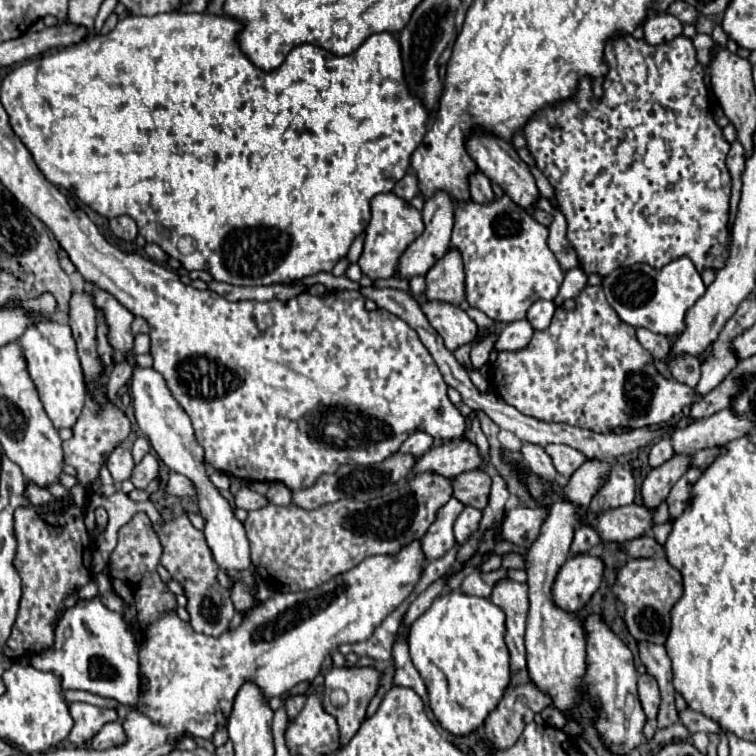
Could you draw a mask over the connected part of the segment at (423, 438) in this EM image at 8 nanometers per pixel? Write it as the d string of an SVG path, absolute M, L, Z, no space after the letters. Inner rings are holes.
M413 432L401 446L401 452L403 454L411 454L411 456L423 456L431 446L433 446L433 438L425 432Z

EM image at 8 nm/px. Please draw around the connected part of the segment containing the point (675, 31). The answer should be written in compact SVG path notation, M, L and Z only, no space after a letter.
M661 12L661 14L653 14L651 18L647 18L643 30L645 30L645 40L649 44L661 44L679 36L683 32L683 24L675 16Z

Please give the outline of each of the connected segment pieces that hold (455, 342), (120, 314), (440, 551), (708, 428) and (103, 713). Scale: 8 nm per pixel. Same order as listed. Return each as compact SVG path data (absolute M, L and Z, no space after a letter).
M419 300L423 314L429 324L439 332L445 346L453 352L455 348L473 342L477 338L477 324L459 306L439 300Z
M95 290L91 298L93 298L93 304L103 312L103 318L109 326L107 336L113 348L113 362L119 364L129 356L133 356L135 336L131 332L131 322L135 316L105 290Z
M451 498L437 514L437 520L431 524L431 528L427 530L427 534L421 540L421 550L427 562L433 562L437 558L441 558L447 550L451 550L455 546L455 538L453 538L453 522L459 516L459 512L463 510L463 504L455 498Z
M723 410L711 418L675 430L675 434L669 440L677 456L691 456L703 448L735 440L747 434L749 428L751 422L747 420L747 416L739 416L733 414L731 410Z
M73 702L69 706L71 718L75 720L75 726L69 734L69 740L77 746L87 744L107 722L115 722L119 716L115 710L109 708L99 708L83 702Z

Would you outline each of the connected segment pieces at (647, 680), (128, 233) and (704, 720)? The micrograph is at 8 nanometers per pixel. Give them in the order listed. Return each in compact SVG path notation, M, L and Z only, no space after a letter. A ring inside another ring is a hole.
M641 674L639 682L637 682L637 690L639 690L639 700L641 700L641 706L643 706L647 720L655 722L657 710L661 704L661 696L659 696L659 688L655 684L655 678L649 674Z
M119 216L119 218L113 218L109 222L111 226L111 232L117 236L117 238L123 238L123 240L135 240L137 236L137 224L133 218L129 216Z
M685 708L679 712L679 718L683 722L683 726L689 732L719 732L719 724L707 716L703 716L701 712L695 712L691 708Z

